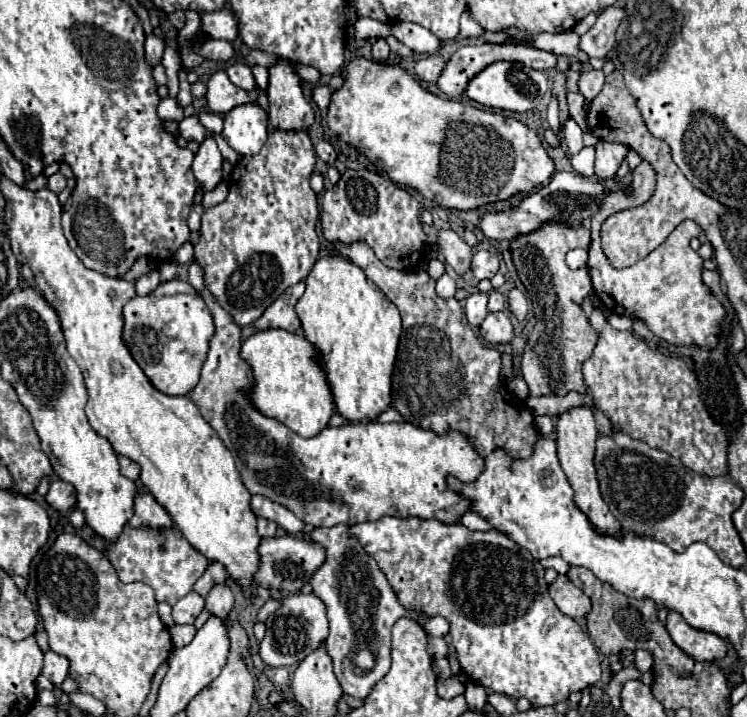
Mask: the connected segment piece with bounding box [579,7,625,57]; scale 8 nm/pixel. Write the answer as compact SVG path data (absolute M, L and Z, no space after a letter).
M607 7L599 13L595 25L581 35L579 49L589 57L605 57L615 45L615 33L625 17L623 7Z

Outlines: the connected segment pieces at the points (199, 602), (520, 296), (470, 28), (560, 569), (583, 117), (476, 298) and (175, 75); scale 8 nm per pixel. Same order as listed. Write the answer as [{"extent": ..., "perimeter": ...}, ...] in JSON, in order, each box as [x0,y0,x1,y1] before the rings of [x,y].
[{"extent":[173,591,205,625],"perimeter":[[[189,591],[183,599],[173,605],[173,621],[179,625],[193,625],[197,615],[205,609],[205,599],[195,591]]]},{"extent":[509,289,529,321],"perimeter":[[[519,289],[509,291],[509,309],[517,321],[523,321],[528,315],[529,303],[525,293]]]},{"extent":[461,11,485,39],"perimeter":[[[465,11],[463,15],[461,15],[461,37],[465,37],[465,39],[477,39],[477,37],[481,37],[485,33],[485,29]]]},{"extent":[541,557,569,575],"perimeter":[[[549,557],[549,559],[543,559],[541,561],[545,567],[553,567],[557,573],[561,573],[561,575],[565,575],[567,571],[569,571],[569,563],[565,563],[561,557]]]},{"extent":[567,91,589,131],"perimeter":[[[573,91],[567,93],[569,115],[575,119],[575,123],[577,123],[583,131],[589,131],[589,127],[587,127],[587,113],[583,111],[583,103],[585,103],[585,97],[583,97],[581,93],[573,93]]]},{"extent":[465,293,487,327],"perimeter":[[[471,293],[465,303],[465,315],[471,327],[479,327],[487,317],[487,293]]]},{"extent":[163,45,181,97],"perimeter":[[[167,45],[165,47],[165,55],[163,55],[163,65],[167,71],[167,87],[169,87],[169,97],[175,97],[179,93],[179,69],[181,69],[181,59],[177,55],[177,51]]]}]

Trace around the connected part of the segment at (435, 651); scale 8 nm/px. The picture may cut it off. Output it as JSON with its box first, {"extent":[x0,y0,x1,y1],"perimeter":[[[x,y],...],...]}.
{"extent":[427,635,449,659],"perimeter":[[[429,635],[429,645],[427,645],[427,649],[429,649],[429,655],[431,655],[431,657],[441,659],[441,657],[445,657],[445,655],[447,655],[449,645],[447,645],[447,641],[445,641],[445,639],[435,639],[435,637],[431,637],[431,635]]]}

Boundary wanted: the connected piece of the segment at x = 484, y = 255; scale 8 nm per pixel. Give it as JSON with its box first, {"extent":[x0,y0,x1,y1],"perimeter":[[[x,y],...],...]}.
{"extent":[471,251,499,281],"perimeter":[[[475,251],[471,259],[471,273],[481,281],[481,279],[491,279],[499,271],[499,259],[495,253],[489,251]]]}

